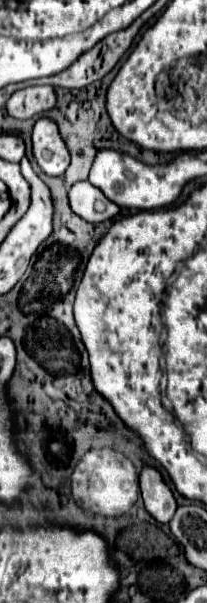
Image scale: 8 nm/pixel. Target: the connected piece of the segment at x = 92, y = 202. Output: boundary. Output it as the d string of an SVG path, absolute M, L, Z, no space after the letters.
M79 181L69 189L69 205L75 215L89 223L101 223L119 213L119 205L105 199L105 195L87 181Z

